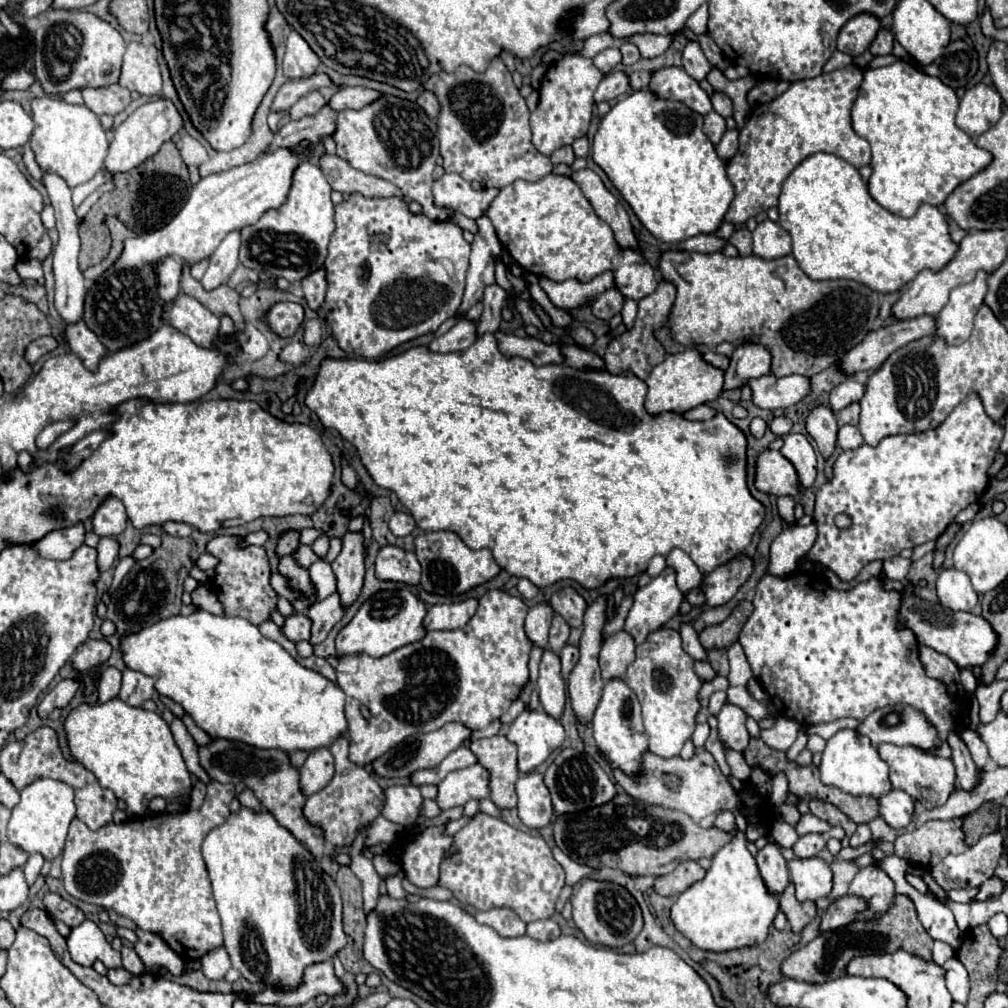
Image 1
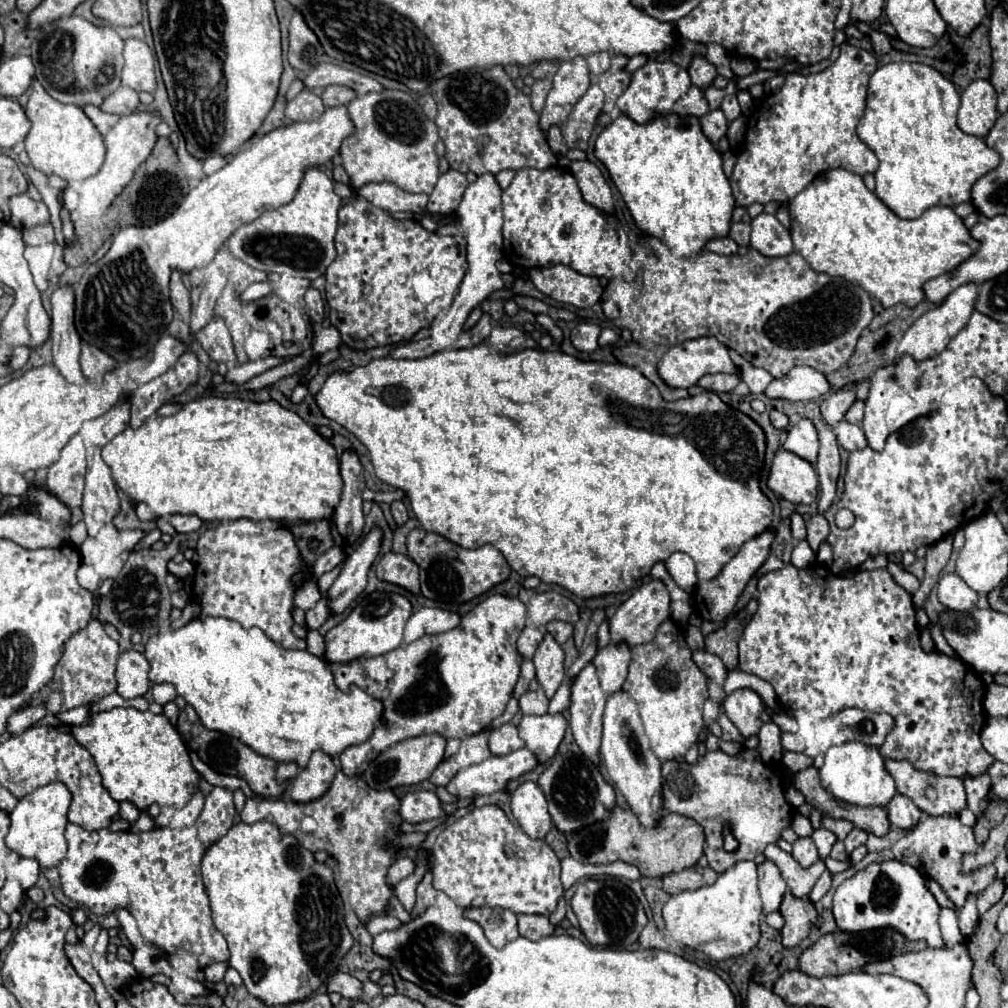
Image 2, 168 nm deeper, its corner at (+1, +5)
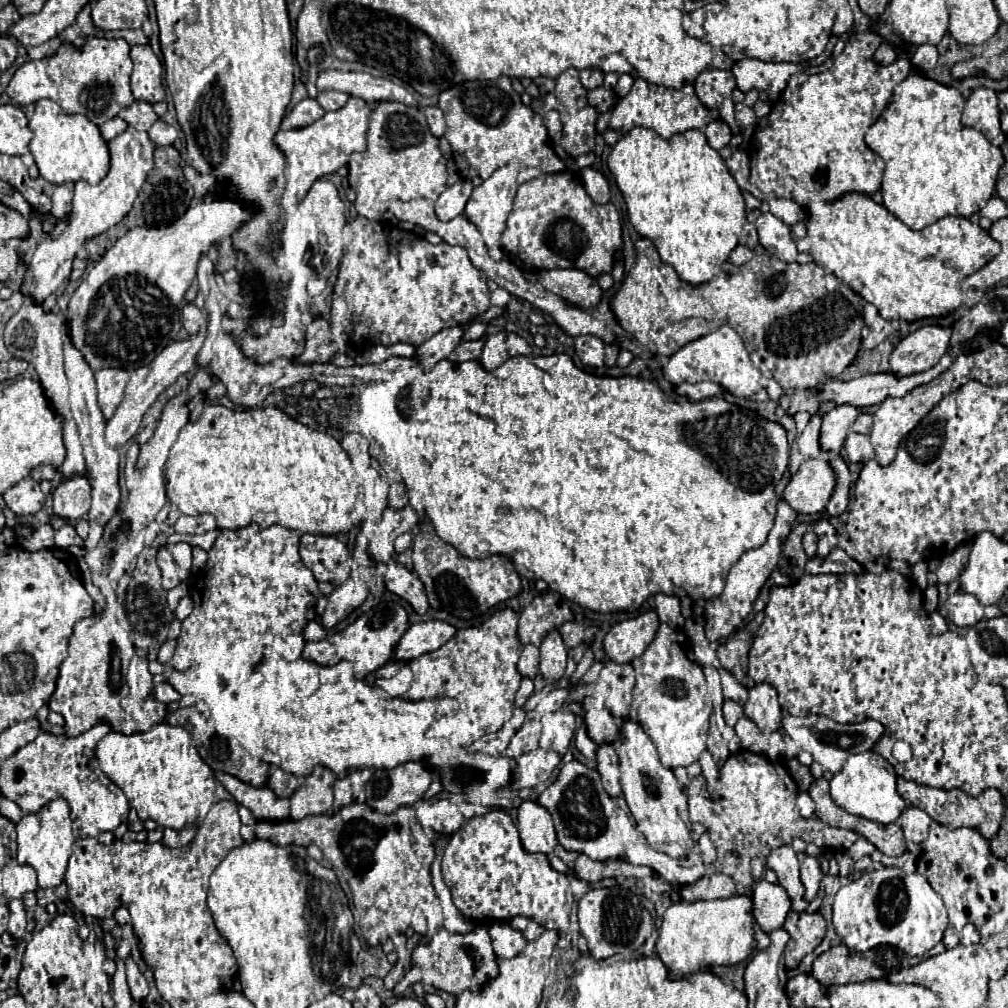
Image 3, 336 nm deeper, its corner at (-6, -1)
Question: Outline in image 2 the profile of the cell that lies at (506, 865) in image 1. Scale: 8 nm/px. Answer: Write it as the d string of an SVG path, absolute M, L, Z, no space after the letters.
M498 806L474 808L466 816L448 824L436 838L432 846L434 868L432 868L432 888L448 894L458 906L502 906L514 914L552 914L558 898L564 894L560 882L560 858L542 838L530 838L520 826L514 826L508 816Z

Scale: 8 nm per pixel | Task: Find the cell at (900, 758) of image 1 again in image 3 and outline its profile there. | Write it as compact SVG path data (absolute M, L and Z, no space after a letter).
M897 778L897 794L909 804L925 810L931 820L941 826L955 828L979 828L985 814L977 798L971 798L959 790L935 790Z

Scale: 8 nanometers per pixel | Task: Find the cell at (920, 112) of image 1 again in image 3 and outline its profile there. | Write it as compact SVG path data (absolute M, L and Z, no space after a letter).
M909 76L897 84L883 116L865 134L867 146L885 162L881 184L883 206L911 230L923 230L945 216L971 218L995 194L997 176L1003 166L1001 150L991 146L983 134L961 123L963 96L955 88L939 86L929 78Z

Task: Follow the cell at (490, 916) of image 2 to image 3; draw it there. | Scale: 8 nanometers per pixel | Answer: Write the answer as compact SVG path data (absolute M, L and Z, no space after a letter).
M505 922L493 924L489 928L489 936L493 940L493 950L495 950L497 958L501 958L501 960L509 960L509 958L517 956L527 944L527 940Z

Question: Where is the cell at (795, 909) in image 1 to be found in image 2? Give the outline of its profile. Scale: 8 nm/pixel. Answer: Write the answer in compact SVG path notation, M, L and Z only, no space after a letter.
M790 892L784 894L780 914L786 920L784 928L780 930L782 932L782 942L784 942L786 948L792 948L802 938L806 938L812 924L818 918L818 912L816 912L814 904L808 898L796 898Z

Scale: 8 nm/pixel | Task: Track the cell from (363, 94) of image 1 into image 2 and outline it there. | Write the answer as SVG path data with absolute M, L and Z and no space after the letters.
M328 86L322 94L322 100L328 108L334 108L334 106L344 106L348 104L350 100L354 100L358 94L352 90L352 88L346 88L346 86Z

